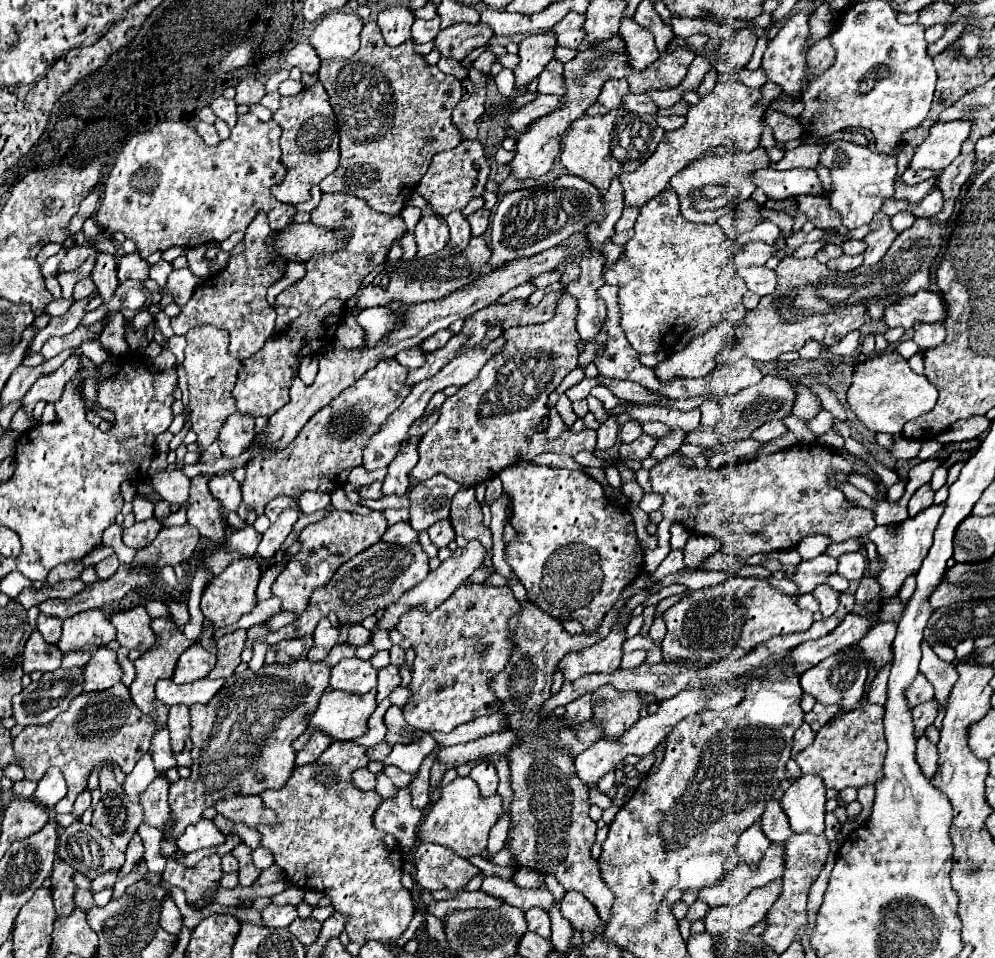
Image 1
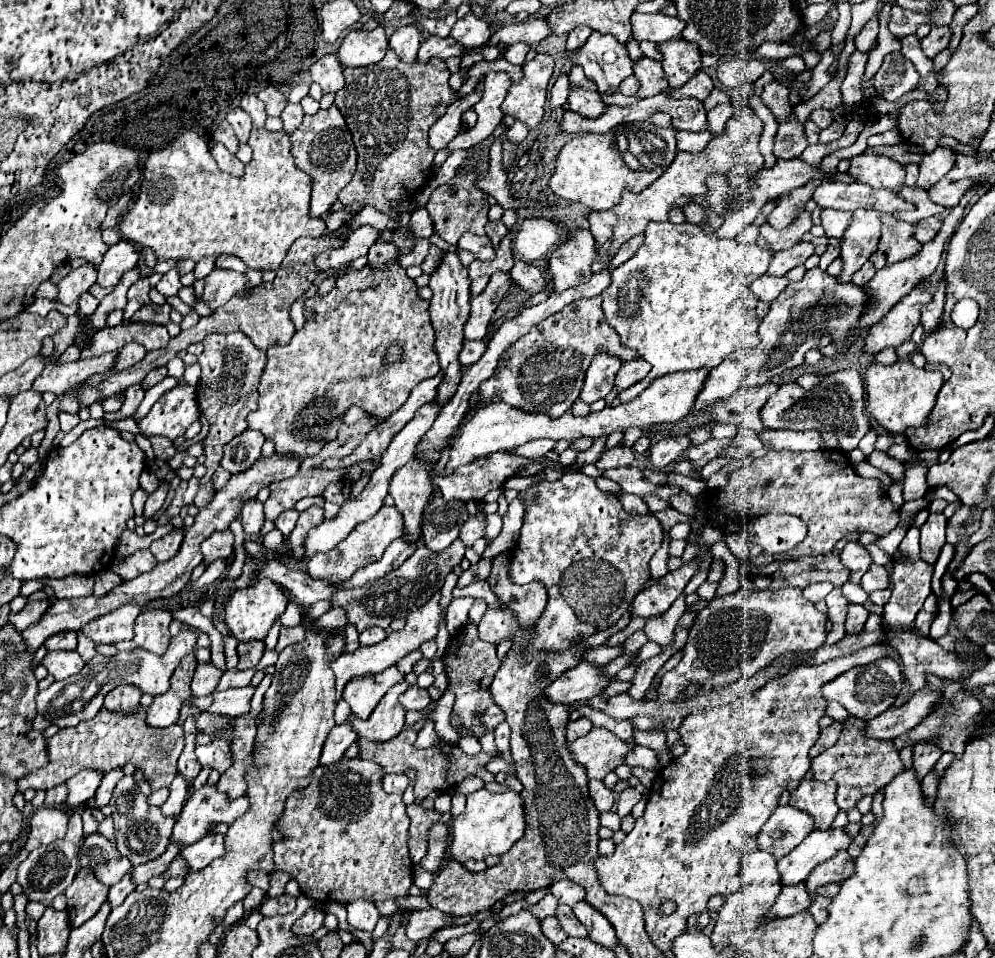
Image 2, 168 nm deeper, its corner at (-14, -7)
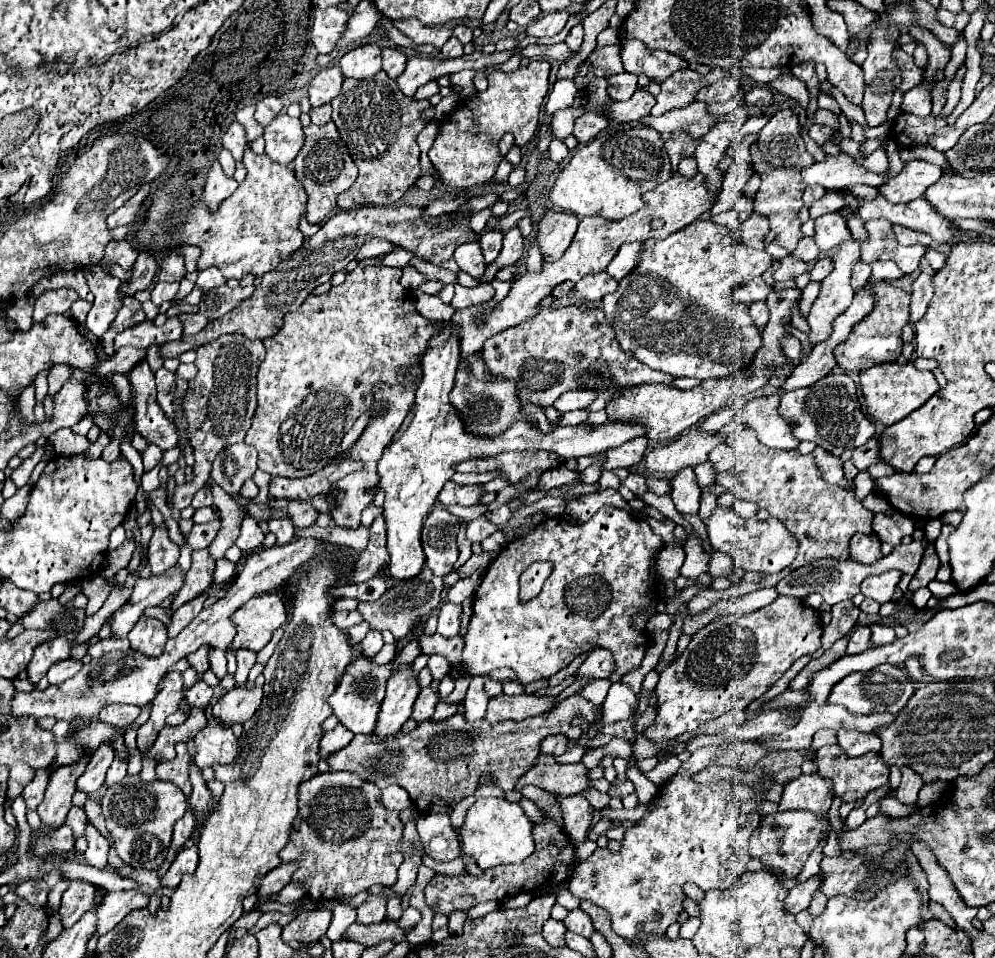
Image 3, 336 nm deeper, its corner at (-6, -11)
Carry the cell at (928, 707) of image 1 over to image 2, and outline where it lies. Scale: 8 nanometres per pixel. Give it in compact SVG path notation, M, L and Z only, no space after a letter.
M916 745L914 747L914 773L916 773L918 781L922 781L934 769L940 755L942 755L942 751L934 749L934 745Z

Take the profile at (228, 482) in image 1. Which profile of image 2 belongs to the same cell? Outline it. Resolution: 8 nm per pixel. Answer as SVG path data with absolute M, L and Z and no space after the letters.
M250 501L242 509L242 525L246 535L258 535L264 525L264 511L260 501Z

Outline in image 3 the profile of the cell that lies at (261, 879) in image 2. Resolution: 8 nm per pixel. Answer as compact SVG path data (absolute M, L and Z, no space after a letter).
M296 863L274 867L270 873L266 873L266 877L262 877L262 881L258 885L258 895L260 897L276 895L292 879L292 873L296 871L296 867L298 867Z

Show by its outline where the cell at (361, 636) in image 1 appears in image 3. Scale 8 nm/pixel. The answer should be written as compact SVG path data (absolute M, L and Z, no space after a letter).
M368 631L368 635L360 643L360 651L362 651L362 655L372 657L382 649L382 645L384 645L382 643L382 635L378 631Z

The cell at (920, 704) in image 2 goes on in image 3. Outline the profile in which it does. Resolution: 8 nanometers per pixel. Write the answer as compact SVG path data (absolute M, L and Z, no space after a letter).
M842 727L838 731L838 745L844 749L844 753L848 757L860 757L864 753L878 753L882 741L878 741L878 733L870 731L870 733L862 733L862 731L850 731L846 727Z

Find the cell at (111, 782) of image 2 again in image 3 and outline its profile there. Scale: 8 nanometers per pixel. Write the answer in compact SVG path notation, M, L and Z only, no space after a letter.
M114 759L114 763L112 763L110 769L108 769L108 775L106 775L104 787L112 787L114 783L120 783L124 777L126 777L126 761Z

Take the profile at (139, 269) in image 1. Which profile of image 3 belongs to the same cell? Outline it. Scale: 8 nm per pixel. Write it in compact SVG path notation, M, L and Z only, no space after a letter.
M124 297L122 299L122 307L118 311L118 317L114 319L114 323L110 325L110 329L104 333L102 341L104 341L104 353L110 357L114 355L114 337L124 331L126 327L132 327L132 325L138 325L146 319L144 311L142 311L142 305L138 299L134 297Z

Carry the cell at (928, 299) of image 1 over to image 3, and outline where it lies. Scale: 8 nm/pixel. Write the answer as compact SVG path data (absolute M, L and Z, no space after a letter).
M886 281L870 283L876 293L876 305L866 321L854 325L850 337L840 343L834 351L838 365L848 373L864 371L866 367L894 361L902 353L902 327L908 323L908 307L910 307L910 293L900 287L894 287Z

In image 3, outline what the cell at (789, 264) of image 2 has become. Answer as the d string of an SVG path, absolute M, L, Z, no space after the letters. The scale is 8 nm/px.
M804 237L804 239L800 239L800 243L798 243L798 247L794 249L792 255L802 259L802 261L814 261L814 259L820 257L820 249L816 247L812 237Z

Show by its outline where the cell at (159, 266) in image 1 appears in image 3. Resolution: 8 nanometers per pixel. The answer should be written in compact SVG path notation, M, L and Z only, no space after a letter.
M156 283L156 287L152 289L152 303L162 305L164 301L172 301L176 297L176 291L178 283Z

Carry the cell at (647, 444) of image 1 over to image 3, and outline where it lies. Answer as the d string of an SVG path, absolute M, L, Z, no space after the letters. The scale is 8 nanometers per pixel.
M694 429L684 433L680 439L656 447L646 453L646 469L652 475L672 477L686 465L698 465L708 459L708 453L724 441L722 435L704 435Z

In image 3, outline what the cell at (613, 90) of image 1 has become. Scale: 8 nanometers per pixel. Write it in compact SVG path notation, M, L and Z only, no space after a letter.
M618 73L618 75L612 75L608 79L608 95L614 99L614 101L626 101L632 97L632 93L636 91L638 87L638 77L632 75L632 73Z

